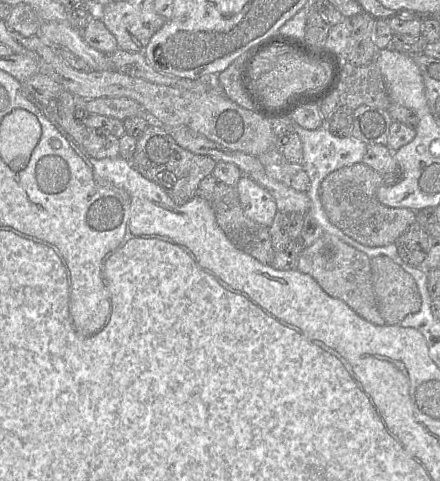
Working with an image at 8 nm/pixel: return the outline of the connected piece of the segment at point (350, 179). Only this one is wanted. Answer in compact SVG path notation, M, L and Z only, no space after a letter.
M356 163L326 176L320 185L319 197L328 218L347 236L368 247L387 246L394 244L416 222L416 212L380 203L376 192L385 183L378 172L364 163Z

